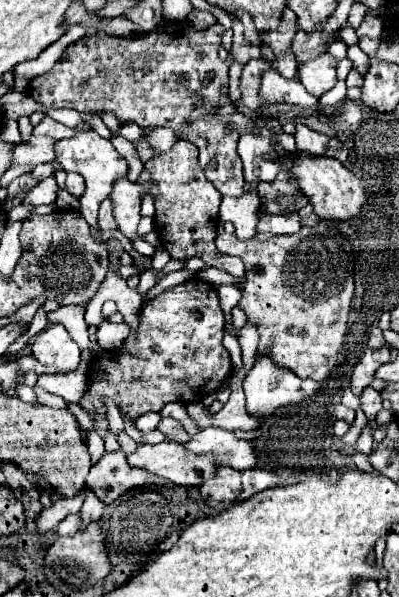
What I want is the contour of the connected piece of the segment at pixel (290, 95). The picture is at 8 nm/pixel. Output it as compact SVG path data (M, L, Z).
M269 68L261 76L259 96L265 100L265 106L279 104L279 102L295 102L303 108L315 108L319 104L319 98L311 96L305 86L299 80L287 80L279 76L275 68Z

